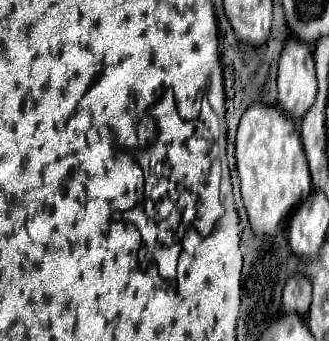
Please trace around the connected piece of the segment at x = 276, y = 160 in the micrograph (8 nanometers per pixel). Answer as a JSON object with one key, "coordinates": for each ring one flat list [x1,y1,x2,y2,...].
{"coordinates":[[262,102,250,104,238,126,236,160,250,226,254,234,274,236,278,226,288,220,290,210,304,202,304,198,312,192,308,162,294,120,288,120,288,116,280,112,280,106,266,106]]}

